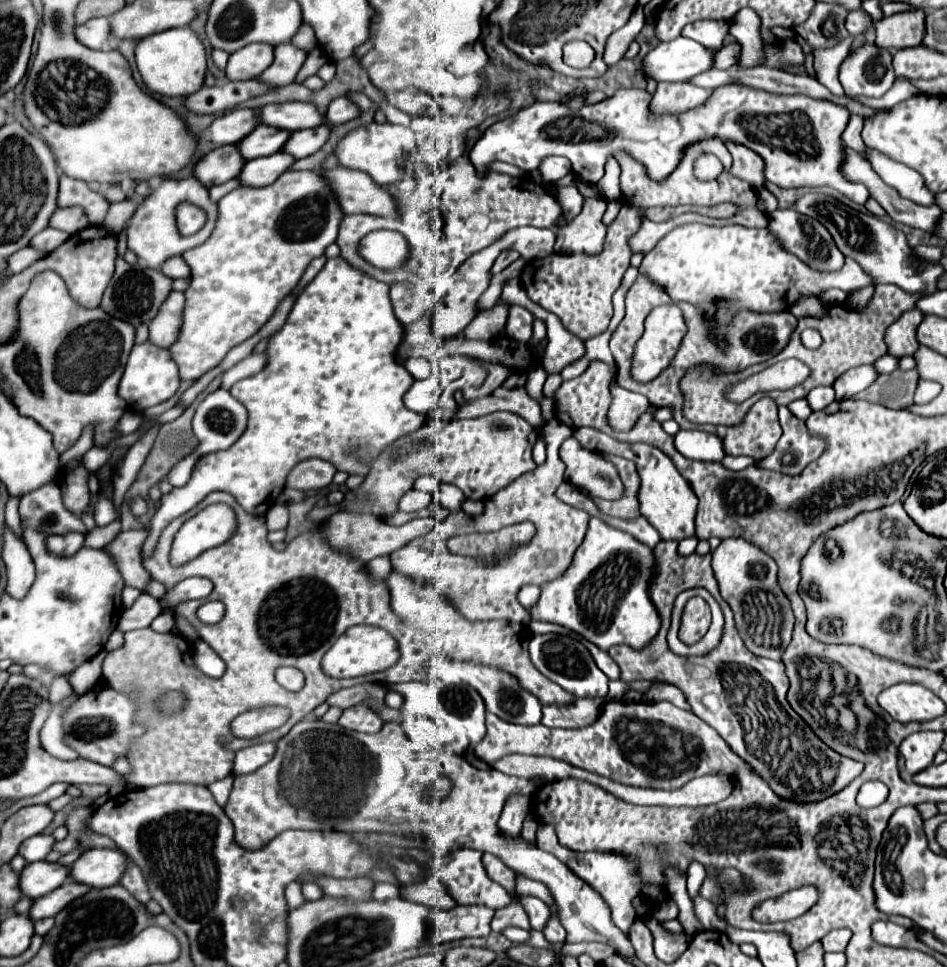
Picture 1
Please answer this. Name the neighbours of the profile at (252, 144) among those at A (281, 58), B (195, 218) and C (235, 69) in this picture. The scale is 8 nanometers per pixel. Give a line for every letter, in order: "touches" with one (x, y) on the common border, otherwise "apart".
A: apart
B: apart
C: apart

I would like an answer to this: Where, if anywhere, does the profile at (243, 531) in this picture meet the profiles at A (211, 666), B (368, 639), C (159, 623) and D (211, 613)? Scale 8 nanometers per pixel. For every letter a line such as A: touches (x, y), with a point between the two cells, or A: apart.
A: touches (217, 654)
B: touches (369, 673)
C: touches (159, 632)
D: touches (207, 602)

